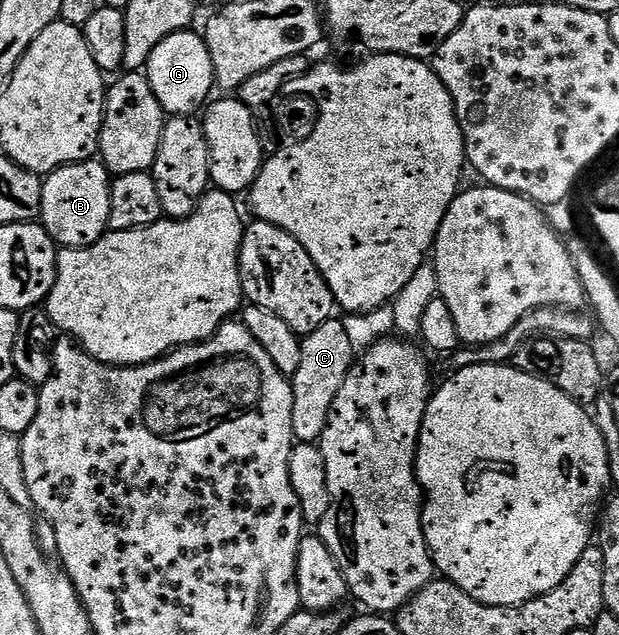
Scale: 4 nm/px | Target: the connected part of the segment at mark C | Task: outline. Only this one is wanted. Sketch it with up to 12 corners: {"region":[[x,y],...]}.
{"region":[[340,317],[301,338],[292,433],[324,436],[354,352]]}

